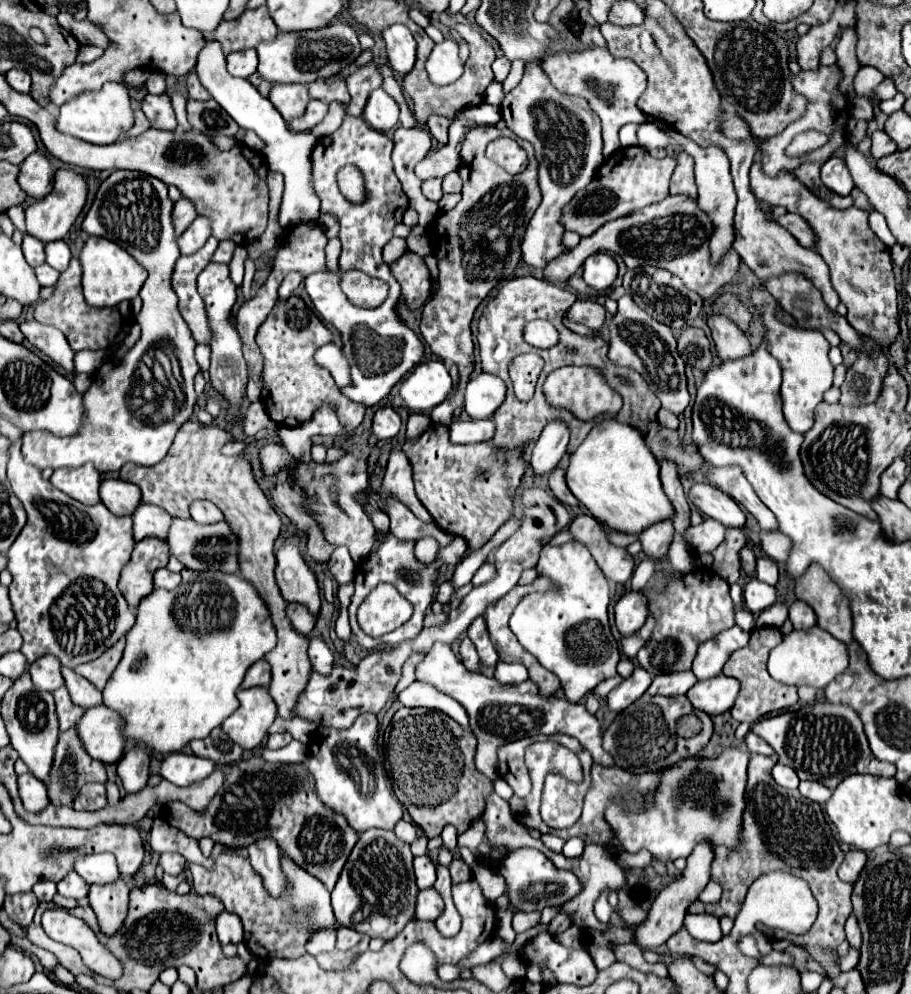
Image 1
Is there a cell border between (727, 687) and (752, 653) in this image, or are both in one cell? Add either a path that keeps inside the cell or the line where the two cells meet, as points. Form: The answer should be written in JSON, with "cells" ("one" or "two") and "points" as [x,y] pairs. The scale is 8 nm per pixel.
{"cells":"two","points":[[722,673],[725,674],[725,676],[736,678],[740,682],[739,695],[735,700],[735,705],[730,709],[730,711]]}

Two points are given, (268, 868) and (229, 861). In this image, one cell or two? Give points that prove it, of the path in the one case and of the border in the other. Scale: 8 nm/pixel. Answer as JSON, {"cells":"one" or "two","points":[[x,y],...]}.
{"cells":"two","points":[[245,853],[250,858],[254,871],[257,871],[258,875],[262,878],[266,891],[269,891],[270,895],[273,896]]}

